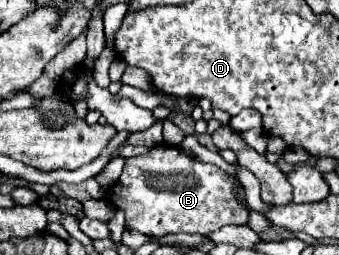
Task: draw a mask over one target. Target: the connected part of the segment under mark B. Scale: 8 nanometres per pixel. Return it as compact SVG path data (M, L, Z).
M158 145L144 155L130 157L124 163L120 179L106 189L106 201L122 209L126 227L150 237L168 233L198 233L206 235L224 225L246 225L248 211L236 201L232 183L236 179L226 175L216 165L204 163L192 155L178 151L178 147Z

